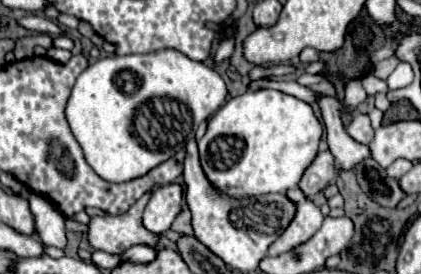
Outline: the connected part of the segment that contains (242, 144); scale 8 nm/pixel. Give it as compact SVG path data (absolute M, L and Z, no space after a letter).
M259 89L245 91L229 99L207 123L207 131L199 141L201 167L207 179L215 185L215 189L231 195L231 197L257 197L265 193L285 193L295 189L303 171L311 165L319 151L319 141L323 135L323 125L315 117L313 107L293 95L275 91L275 89Z

